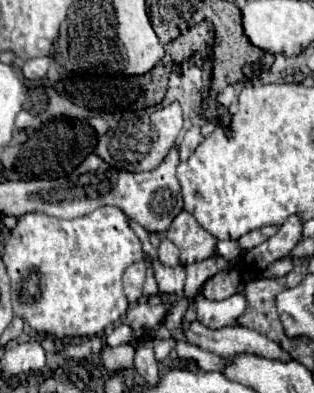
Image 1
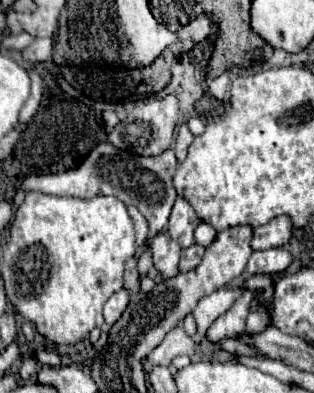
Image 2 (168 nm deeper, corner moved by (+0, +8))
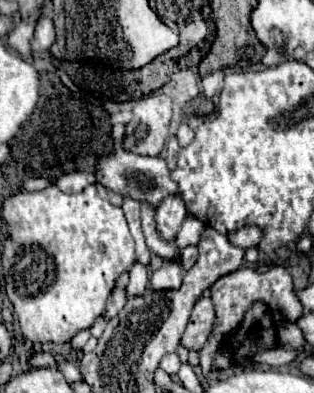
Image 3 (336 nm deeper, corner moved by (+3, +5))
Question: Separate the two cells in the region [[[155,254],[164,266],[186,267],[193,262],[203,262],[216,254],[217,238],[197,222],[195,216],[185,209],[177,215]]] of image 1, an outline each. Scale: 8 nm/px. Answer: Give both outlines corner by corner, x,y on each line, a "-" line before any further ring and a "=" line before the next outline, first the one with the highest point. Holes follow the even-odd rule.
185,209
177,215
164,234
180,253
180,265
203,262
216,254
217,238
197,222
195,216
=
165,235
161,236
161,244
155,249
155,254
161,264
164,266
175,267
180,265
180,253
177,246
167,239

